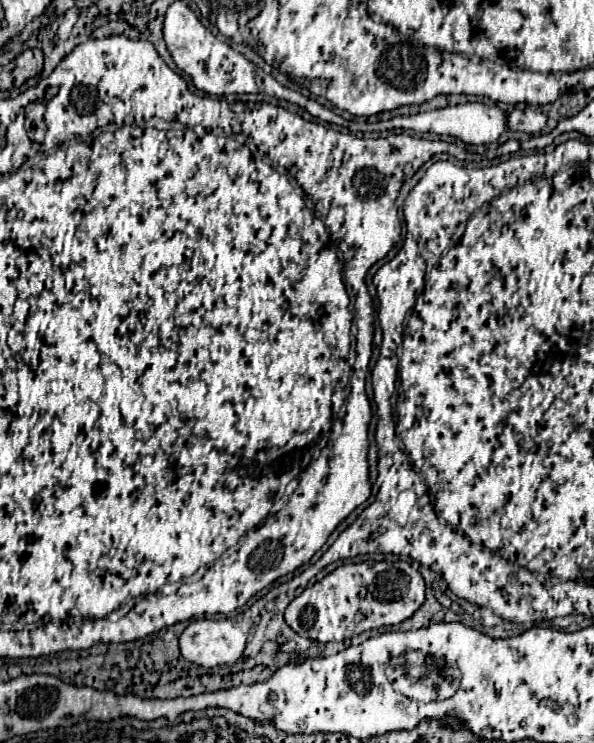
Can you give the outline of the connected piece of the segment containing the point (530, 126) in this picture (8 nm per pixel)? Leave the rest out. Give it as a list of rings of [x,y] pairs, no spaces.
[[[516,107],[508,115],[508,129],[510,131],[524,131],[528,135],[540,135],[540,131],[546,127],[548,115],[534,107]]]

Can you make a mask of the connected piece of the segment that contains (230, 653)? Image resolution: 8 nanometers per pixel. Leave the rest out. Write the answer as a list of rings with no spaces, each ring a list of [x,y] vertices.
[[[248,609],[246,613],[240,613],[236,617],[228,617],[228,619],[192,621],[184,629],[184,633],[180,635],[180,653],[190,663],[196,663],[196,665],[206,667],[206,669],[212,669],[218,665],[232,665],[240,659],[240,655],[246,647],[246,637],[250,633],[252,621],[254,621],[254,609]]]

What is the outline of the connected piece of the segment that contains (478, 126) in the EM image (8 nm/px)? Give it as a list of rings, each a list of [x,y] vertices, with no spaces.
[[[466,103],[466,105],[456,105],[456,107],[444,107],[444,109],[434,109],[418,115],[398,115],[386,121],[384,129],[406,129],[414,133],[436,133],[436,135],[452,135],[462,139],[464,143],[472,145],[482,145],[482,143],[494,143],[502,131],[506,129],[506,113],[500,111],[498,107],[488,107],[484,103]]]

